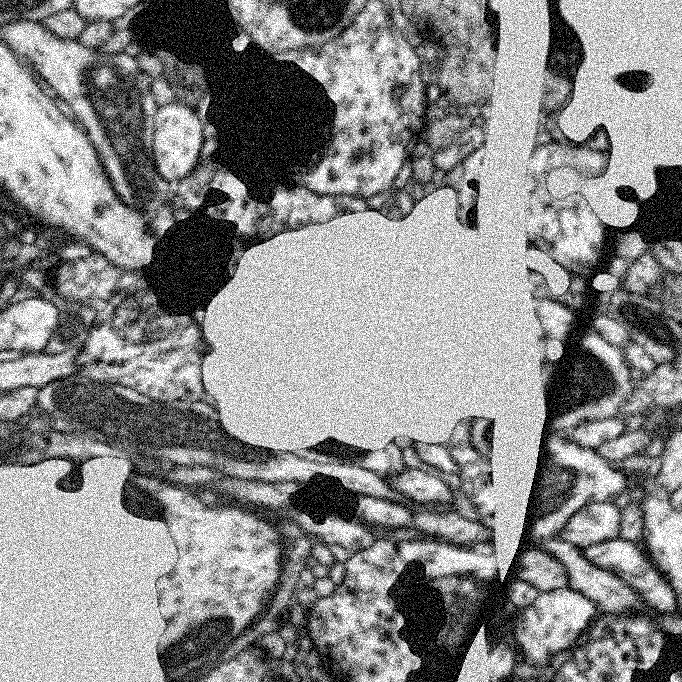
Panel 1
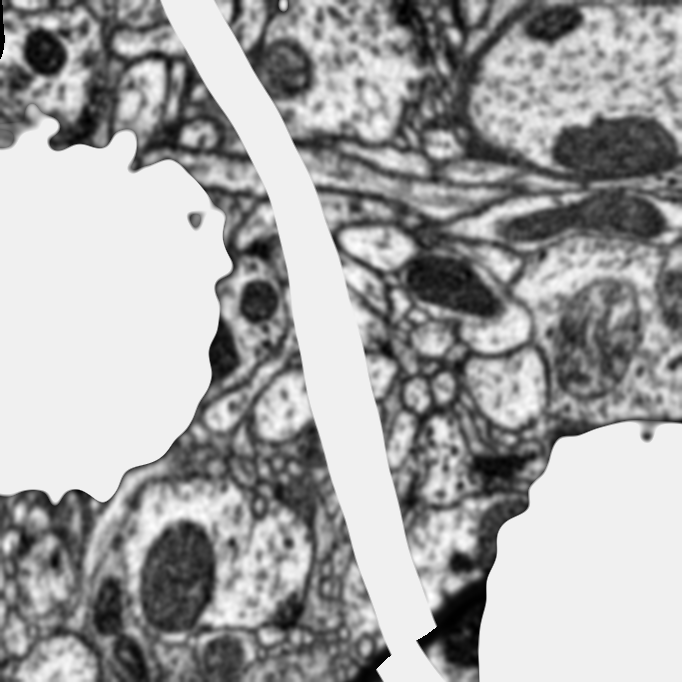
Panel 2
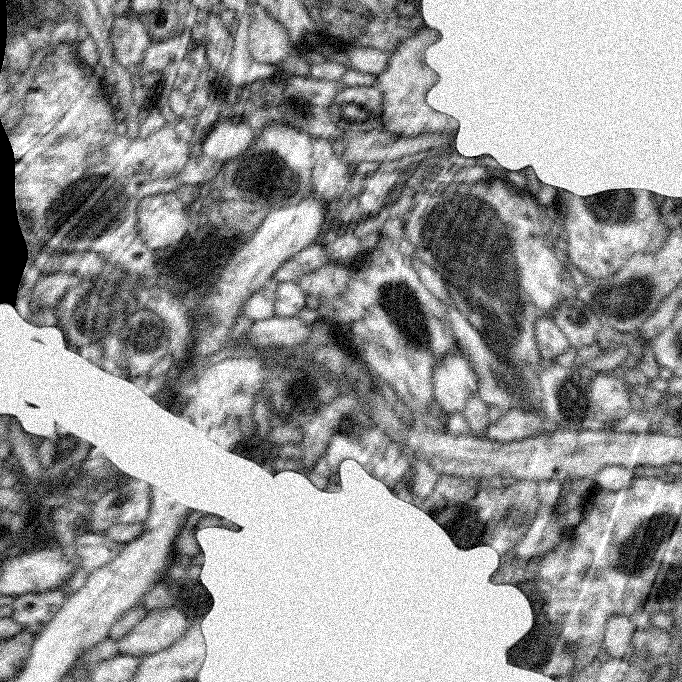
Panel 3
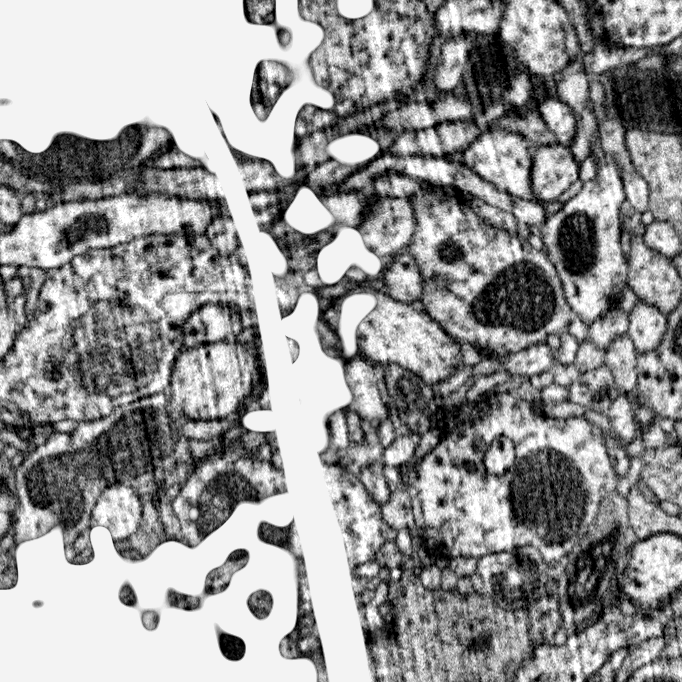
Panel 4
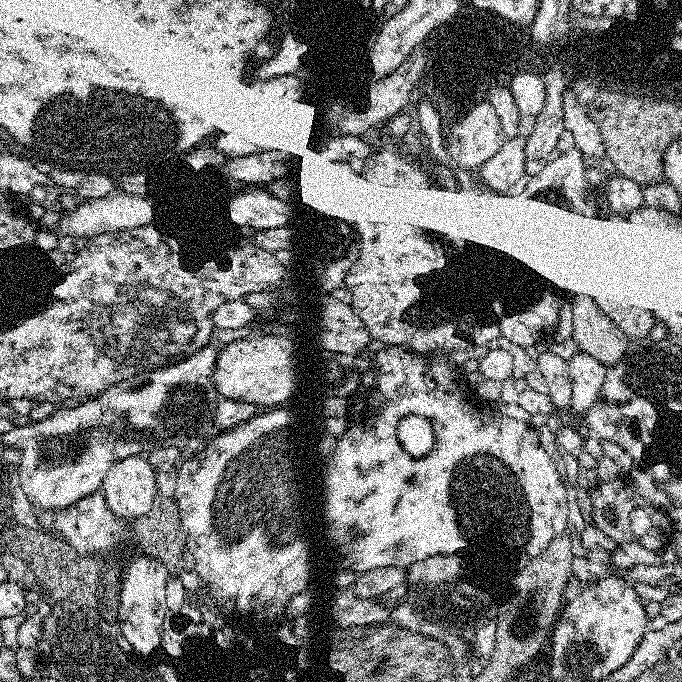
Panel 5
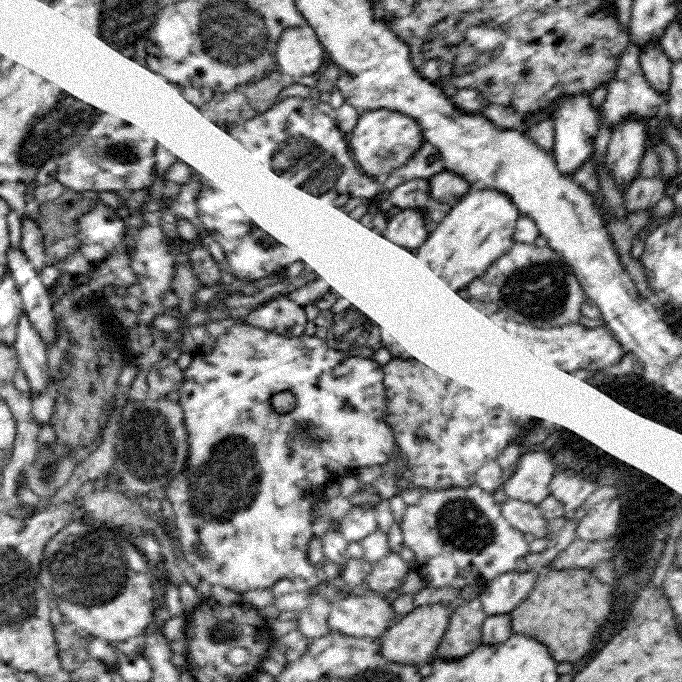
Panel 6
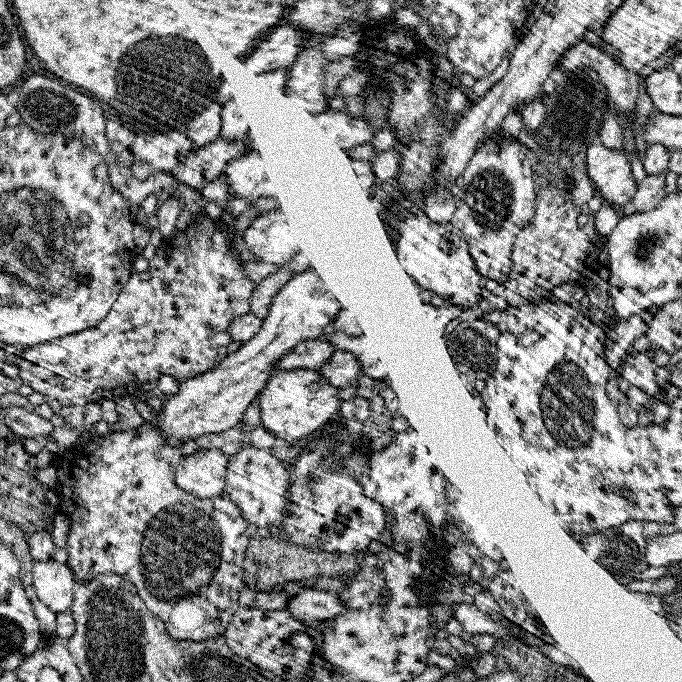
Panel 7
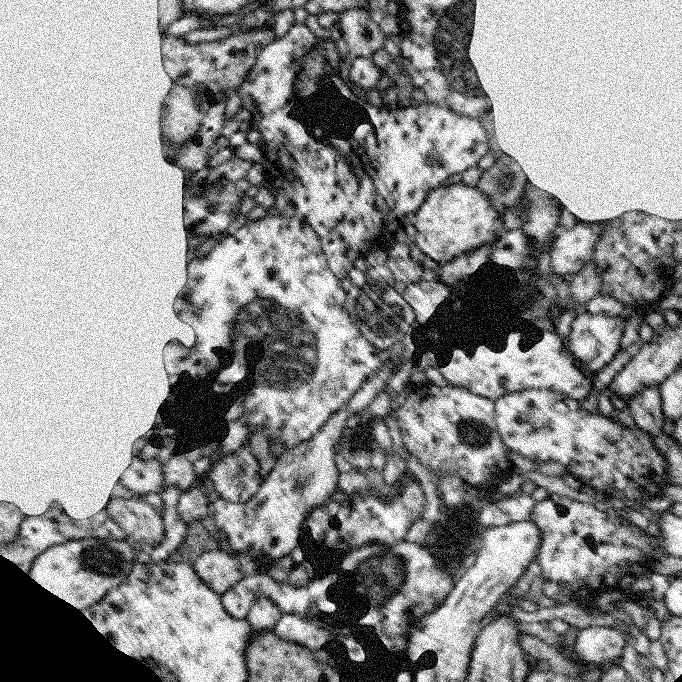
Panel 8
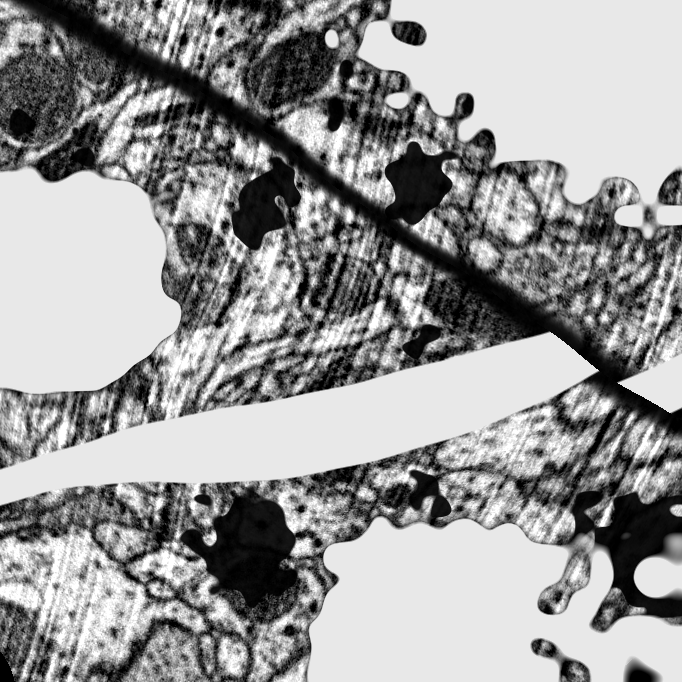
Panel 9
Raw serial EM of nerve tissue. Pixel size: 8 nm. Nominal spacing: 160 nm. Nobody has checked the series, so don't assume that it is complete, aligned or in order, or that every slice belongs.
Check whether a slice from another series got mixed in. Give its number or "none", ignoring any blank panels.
3

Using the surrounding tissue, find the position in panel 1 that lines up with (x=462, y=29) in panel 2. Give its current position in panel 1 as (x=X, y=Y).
(x=261, y=639)

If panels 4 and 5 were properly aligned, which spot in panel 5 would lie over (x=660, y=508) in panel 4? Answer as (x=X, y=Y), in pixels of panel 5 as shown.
(x=612, y=545)

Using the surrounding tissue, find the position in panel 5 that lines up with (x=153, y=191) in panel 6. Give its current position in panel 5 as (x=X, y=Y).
(x=230, y=634)

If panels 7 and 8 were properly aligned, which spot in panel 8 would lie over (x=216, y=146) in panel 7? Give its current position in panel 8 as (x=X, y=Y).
(x=676, y=379)

